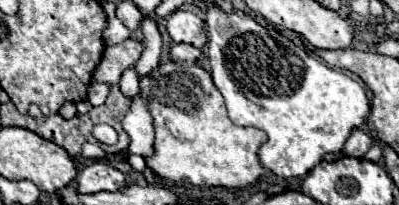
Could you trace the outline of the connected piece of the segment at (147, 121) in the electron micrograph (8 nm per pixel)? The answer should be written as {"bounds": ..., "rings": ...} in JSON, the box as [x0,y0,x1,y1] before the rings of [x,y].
{"bounds":[122,94,154,158],"rings":[[[142,94],[132,98],[132,106],[122,120],[124,132],[130,136],[130,154],[140,154],[144,158],[152,156],[154,150],[154,128],[152,128],[152,114],[148,110],[148,100]]]}

